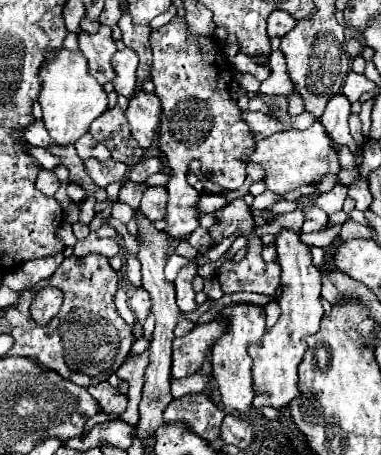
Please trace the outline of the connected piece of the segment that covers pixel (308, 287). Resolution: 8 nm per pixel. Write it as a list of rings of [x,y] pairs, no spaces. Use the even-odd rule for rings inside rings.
[[[282,230],[276,236],[276,252],[278,264],[282,268],[282,296],[278,304],[282,314],[278,322],[262,336],[262,340],[252,342],[248,346],[248,354],[254,360],[254,400],[252,408],[260,412],[262,406],[284,408],[290,400],[298,396],[298,364],[308,348],[304,342],[304,334],[314,334],[320,328],[320,318],[324,308],[318,300],[320,296],[320,270],[312,264],[310,246],[300,242],[300,236],[288,230]]]

